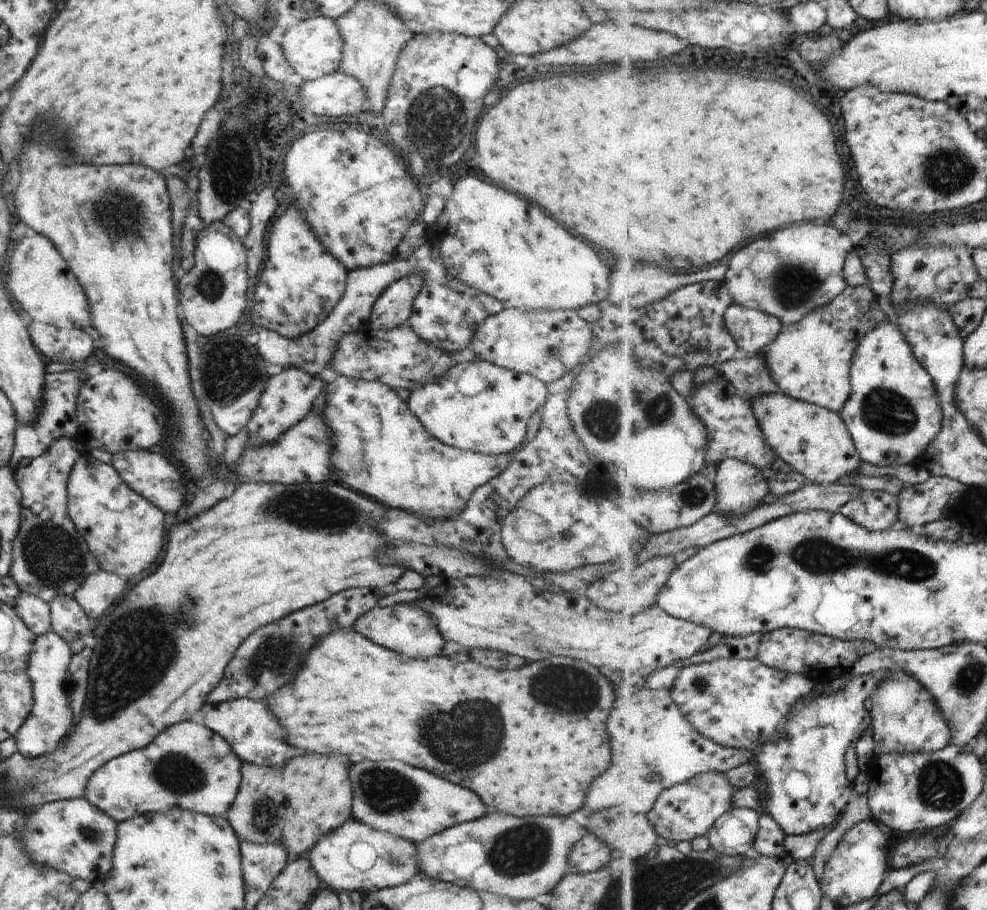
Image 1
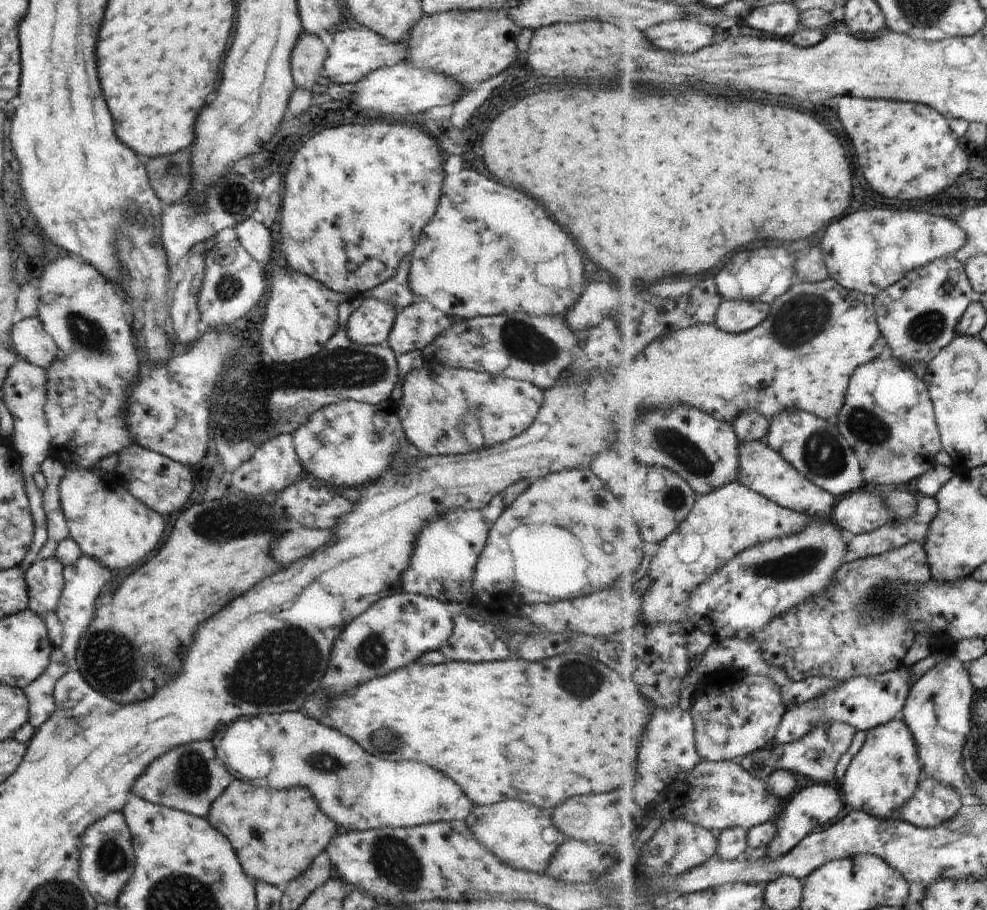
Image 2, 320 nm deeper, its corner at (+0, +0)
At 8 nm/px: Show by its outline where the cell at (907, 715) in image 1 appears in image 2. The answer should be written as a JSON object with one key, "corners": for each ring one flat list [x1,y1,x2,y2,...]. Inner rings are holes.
{"corners":[[893,720,868,732,866,742,852,760,841,787,854,809,884,821,896,821,902,820,899,818,901,813,919,792,923,774,923,762,915,736,906,721]]}

